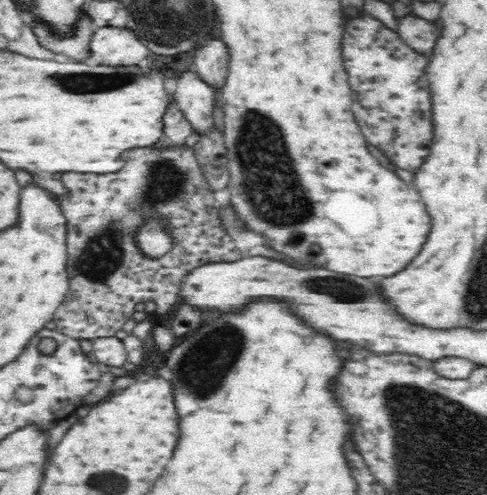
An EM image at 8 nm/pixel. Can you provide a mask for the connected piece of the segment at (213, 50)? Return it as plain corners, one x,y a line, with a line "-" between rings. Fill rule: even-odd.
220,38
208,40
208,44
196,52
194,62
196,62
194,70
198,71
206,82
218,88
222,87
228,68
228,48
224,40

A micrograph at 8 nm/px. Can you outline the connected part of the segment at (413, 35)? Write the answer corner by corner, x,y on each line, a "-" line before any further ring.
408,13
398,20
397,32
407,46
412,46
420,53
430,52
440,36
438,28
432,24
432,21
418,18
414,13

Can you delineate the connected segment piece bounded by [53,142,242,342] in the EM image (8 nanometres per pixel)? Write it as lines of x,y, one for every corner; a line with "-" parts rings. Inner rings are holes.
169,142
168,147
163,148
144,148
144,152
132,152
132,160
128,160
128,168
124,168
123,171
115,172
112,175
82,175
77,172
66,173
62,175
61,180
63,184
70,190
69,195
63,197
62,205
65,215
69,222
69,231
67,234
68,242
68,254
70,254
70,260
68,260
68,272
69,289
68,294
64,302
60,304
53,316
53,322
56,324
55,329
64,333
66,336
76,340
90,340
94,342
96,339
112,338
116,336
118,330
122,330
126,320
132,318
132,314
136,312
136,304
138,302
148,302
153,300
157,303
157,315
165,314
176,304
176,294
182,284
182,280
188,272
193,268
200,266
201,264
213,263
216,261
228,261
234,262
242,258
242,252
236,248
234,242
228,232
226,231
224,223
223,211
224,207
220,205
214,198
214,188
210,181
207,180
206,174
203,170
203,166
200,165
198,157
195,155
195,148
193,146
172,145
-
150,226
159,226
157,230
164,231
164,235
168,235
169,244
171,246
166,252
152,256
151,253
142,252
138,240
136,240
136,234
146,231

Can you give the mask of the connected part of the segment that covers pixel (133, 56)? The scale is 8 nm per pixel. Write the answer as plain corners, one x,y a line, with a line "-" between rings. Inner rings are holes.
112,26
95,28
89,51
96,52
104,66
132,67
152,59
150,50
134,33

